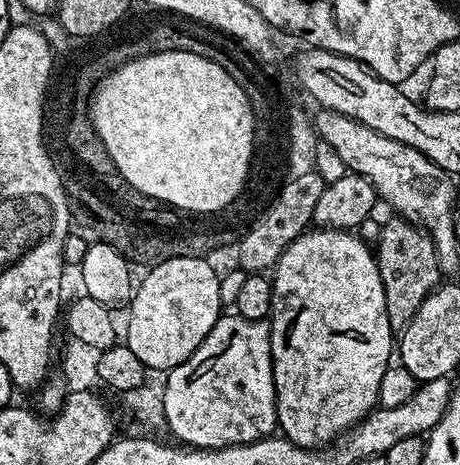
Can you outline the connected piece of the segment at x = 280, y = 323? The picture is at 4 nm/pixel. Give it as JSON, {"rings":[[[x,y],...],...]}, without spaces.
{"rings":[[[318,228],[307,230],[297,236],[284,250],[278,263],[272,269],[274,286],[274,309],[269,314],[270,341],[272,342],[272,362],[274,363],[274,401],[278,407],[278,428],[281,435],[299,444],[301,448],[321,449],[335,443],[343,434],[359,424],[365,416],[375,411],[380,390],[380,378],[384,378],[384,370],[391,367],[392,353],[396,348],[395,333],[390,330],[388,314],[384,306],[384,286],[380,282],[380,270],[371,245],[361,235],[341,228]]]}

